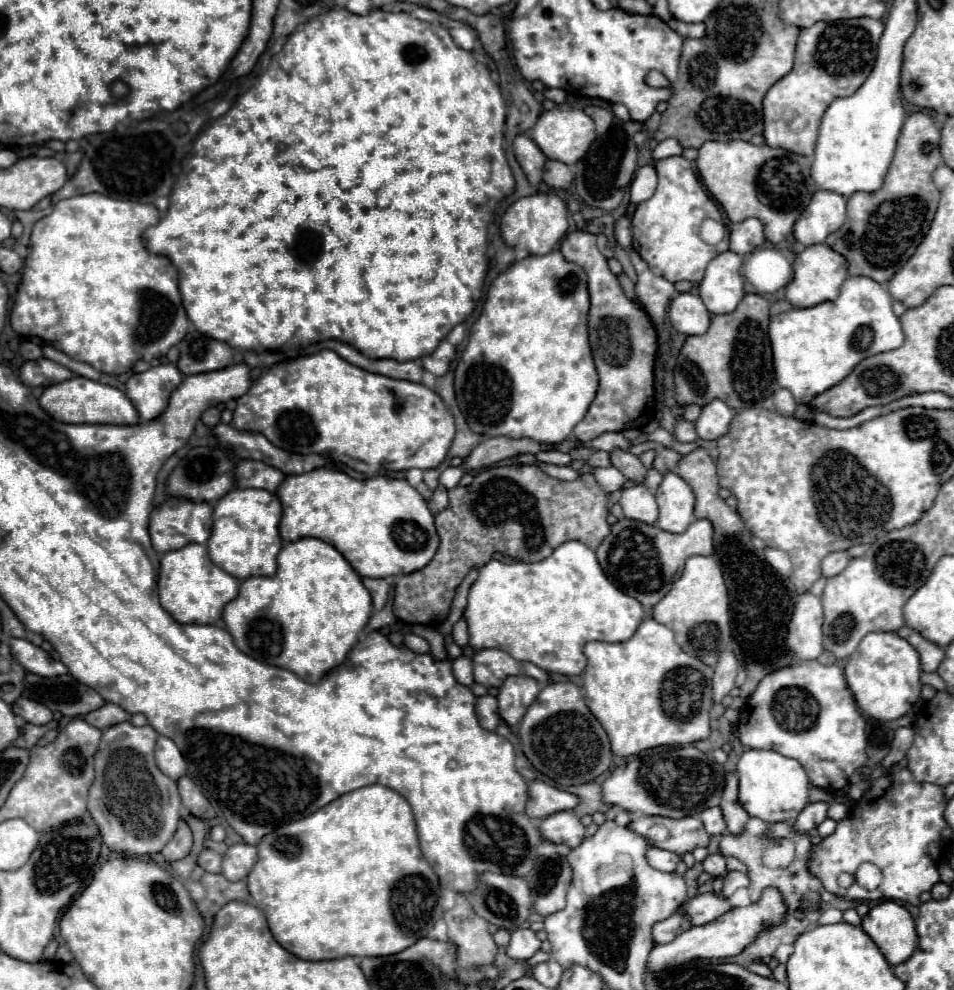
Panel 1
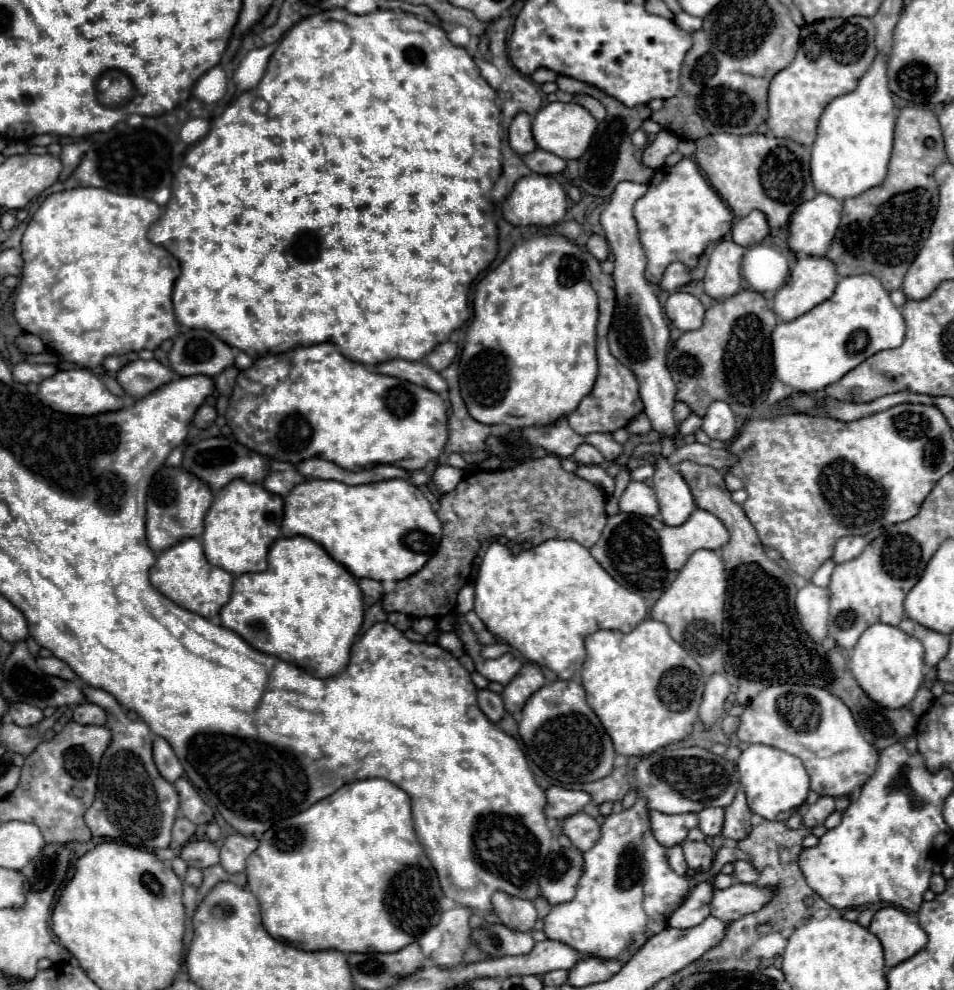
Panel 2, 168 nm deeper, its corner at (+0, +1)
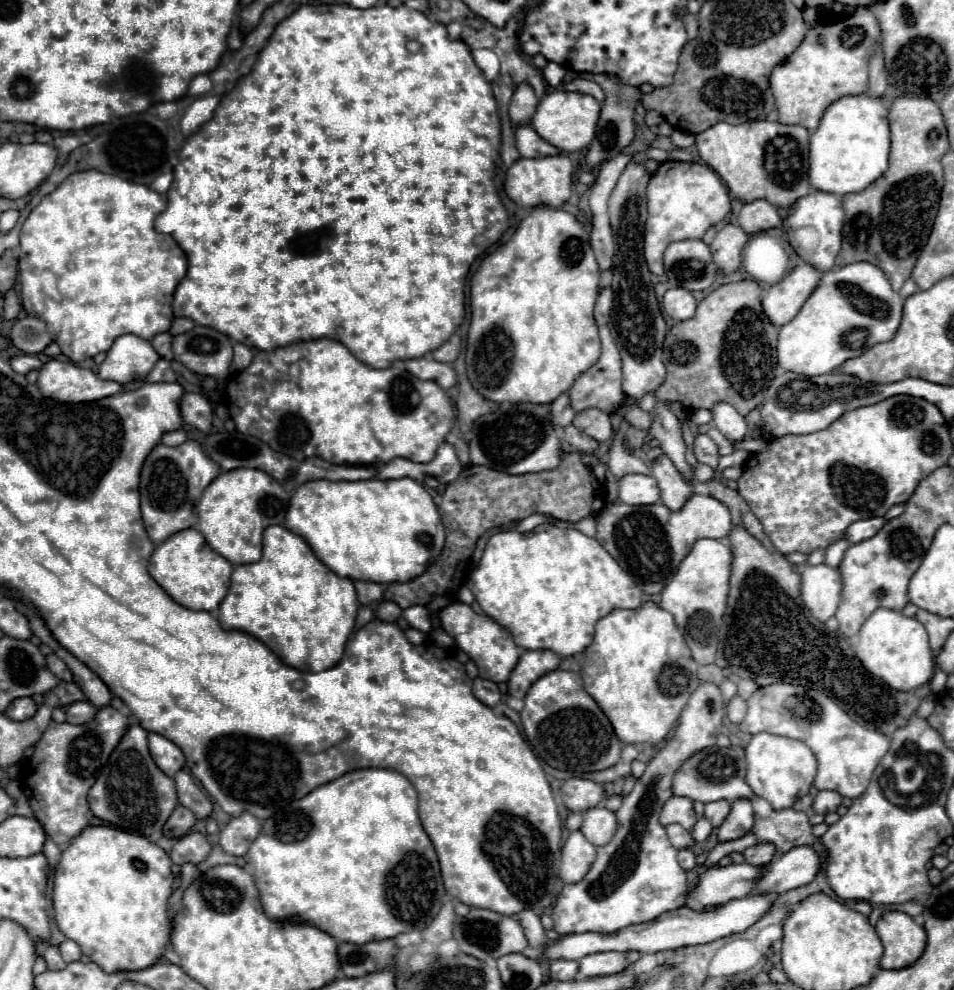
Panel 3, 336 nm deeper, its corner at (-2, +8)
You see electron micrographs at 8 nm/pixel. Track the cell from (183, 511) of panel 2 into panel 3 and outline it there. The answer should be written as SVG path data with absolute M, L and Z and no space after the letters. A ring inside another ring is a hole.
M185 441L177 447L167 447L159 443L143 463L141 469L141 513L147 535L155 545L163 543L177 531L197 525L197 503L199 495L207 489L207 483L219 475L221 469L211 461L197 441Z

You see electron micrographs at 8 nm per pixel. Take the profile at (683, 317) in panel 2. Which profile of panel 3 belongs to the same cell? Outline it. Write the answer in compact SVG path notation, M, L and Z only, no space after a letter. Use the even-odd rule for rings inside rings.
M681 287L669 289L663 297L663 309L675 321L685 321L695 317L695 307L697 307L697 299L693 297L693 293Z

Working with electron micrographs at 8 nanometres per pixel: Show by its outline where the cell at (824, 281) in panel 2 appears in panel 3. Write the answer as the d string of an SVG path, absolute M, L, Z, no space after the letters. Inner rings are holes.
M801 263L775 283L763 297L763 311L771 323L777 327L789 323L799 313L799 307L809 299L811 291L815 291L821 275L823 273L815 271L809 263Z

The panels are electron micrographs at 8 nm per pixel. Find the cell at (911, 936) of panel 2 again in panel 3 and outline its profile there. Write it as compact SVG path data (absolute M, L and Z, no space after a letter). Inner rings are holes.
M885 911L875 925L885 947L881 957L883 969L901 969L915 963L927 943L927 933L903 911Z

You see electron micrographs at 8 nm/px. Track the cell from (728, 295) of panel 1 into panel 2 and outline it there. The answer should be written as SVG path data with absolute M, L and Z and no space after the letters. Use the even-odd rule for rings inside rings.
M719 240L711 250L703 286L713 300L727 298L739 292L743 250L745 248L737 246L733 240Z

